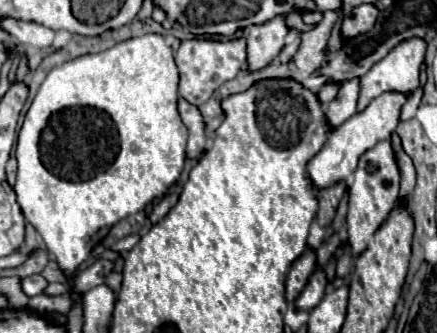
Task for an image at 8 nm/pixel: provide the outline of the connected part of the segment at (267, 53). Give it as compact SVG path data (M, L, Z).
M275 16L267 20L267 24L251 26L247 32L247 60L251 70L259 70L267 66L285 46L285 36L289 28L285 24L285 16Z

